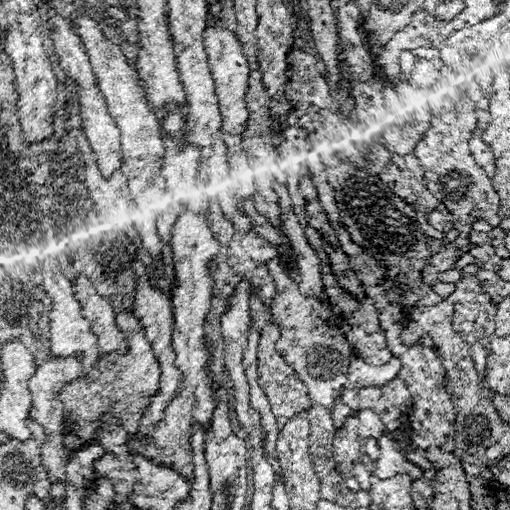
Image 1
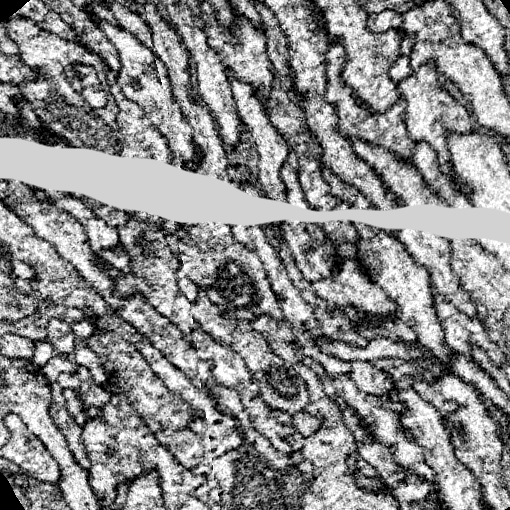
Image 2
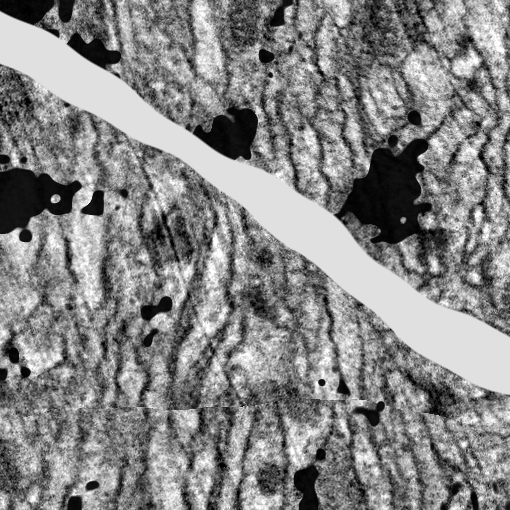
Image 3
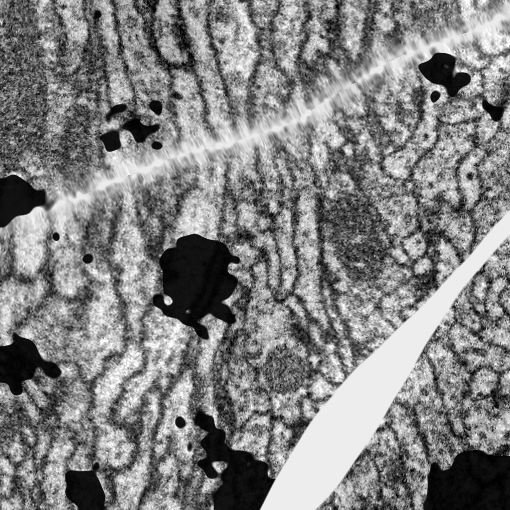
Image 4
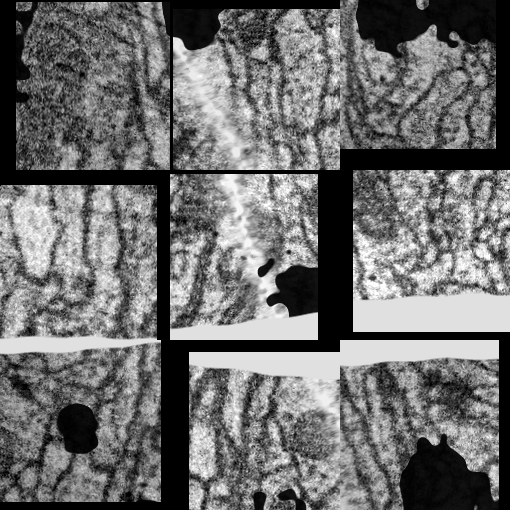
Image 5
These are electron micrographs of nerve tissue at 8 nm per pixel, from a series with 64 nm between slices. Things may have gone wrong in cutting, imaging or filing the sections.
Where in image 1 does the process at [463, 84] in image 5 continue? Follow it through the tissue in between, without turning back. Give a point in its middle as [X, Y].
[462, 186]

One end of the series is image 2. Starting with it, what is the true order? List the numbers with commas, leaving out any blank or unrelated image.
2, 3, 5, 4, 1

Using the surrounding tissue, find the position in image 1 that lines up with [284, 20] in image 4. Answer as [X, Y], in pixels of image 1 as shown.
[264, 33]

